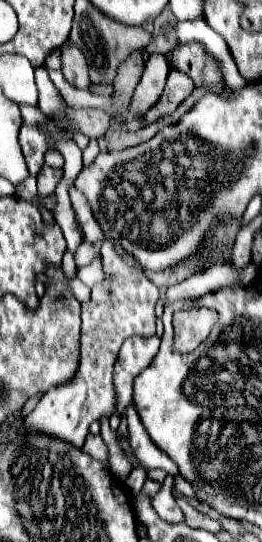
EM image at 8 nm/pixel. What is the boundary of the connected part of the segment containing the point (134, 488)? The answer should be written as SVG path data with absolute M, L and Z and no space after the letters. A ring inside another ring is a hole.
M134 467L124 483L131 493L136 495L142 489L146 478L147 472L144 468Z

